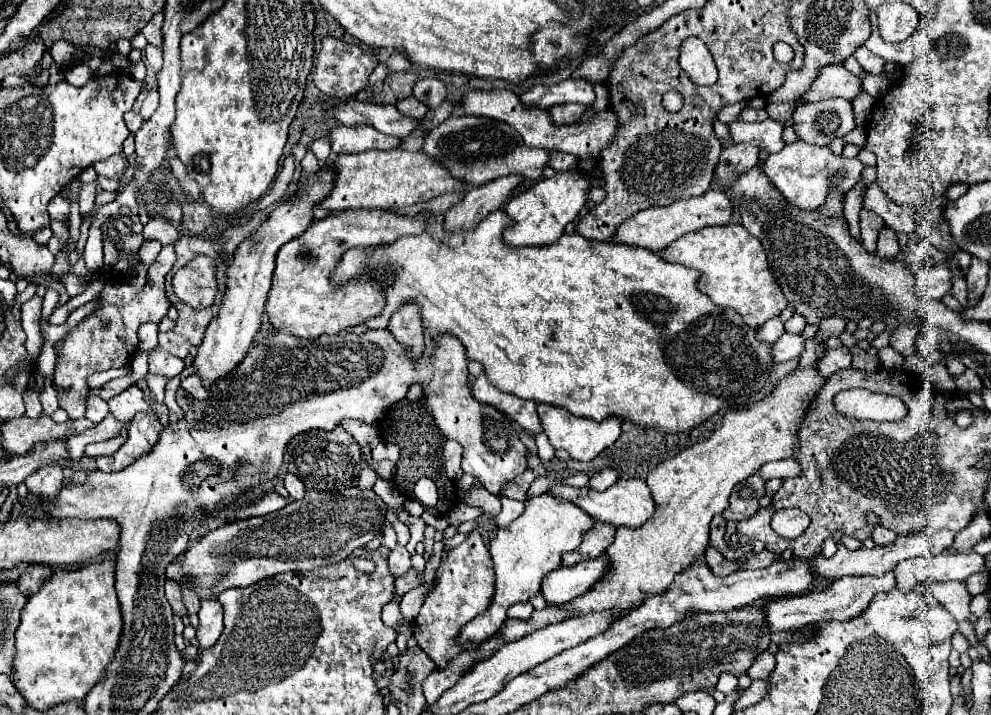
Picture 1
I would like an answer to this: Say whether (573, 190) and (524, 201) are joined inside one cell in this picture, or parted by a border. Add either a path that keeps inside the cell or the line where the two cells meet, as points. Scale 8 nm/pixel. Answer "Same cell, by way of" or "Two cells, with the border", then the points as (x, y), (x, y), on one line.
Same cell, by way of (573, 192), (547, 211)

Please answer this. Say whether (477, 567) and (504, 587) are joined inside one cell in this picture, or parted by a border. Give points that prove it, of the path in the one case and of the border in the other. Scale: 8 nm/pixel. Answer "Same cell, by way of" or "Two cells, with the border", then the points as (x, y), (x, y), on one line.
Two cells, with the border (480, 643), (458, 643), (456, 637), (468, 621), (471, 621), (476, 615), (482, 614), (491, 603), (492, 591), (494, 591), (494, 577), (487, 543)

